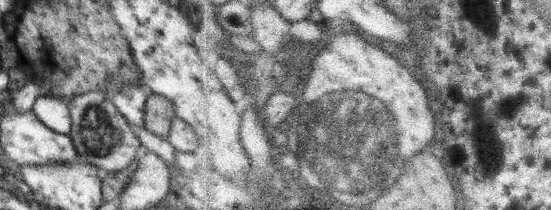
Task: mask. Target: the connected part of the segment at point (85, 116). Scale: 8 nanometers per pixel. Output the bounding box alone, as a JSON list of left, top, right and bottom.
[68,91,143,173]

